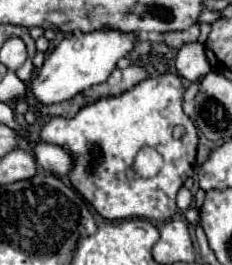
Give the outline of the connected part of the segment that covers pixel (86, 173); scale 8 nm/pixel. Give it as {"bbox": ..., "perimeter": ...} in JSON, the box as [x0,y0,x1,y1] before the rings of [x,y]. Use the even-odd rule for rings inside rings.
{"bbox":[40,74,198,220],"perimeter":[[[162,74],[148,78],[120,96],[100,98],[84,106],[74,118],[50,118],[40,132],[48,144],[62,146],[72,154],[70,182],[106,220],[148,218],[170,220],[176,214],[176,194],[180,186],[194,176],[198,134],[192,120],[182,112],[184,86],[180,76]],[[176,124],[186,126],[182,140],[172,138]],[[142,146],[152,146],[164,156],[162,172],[154,178],[126,178],[136,152]]]}

